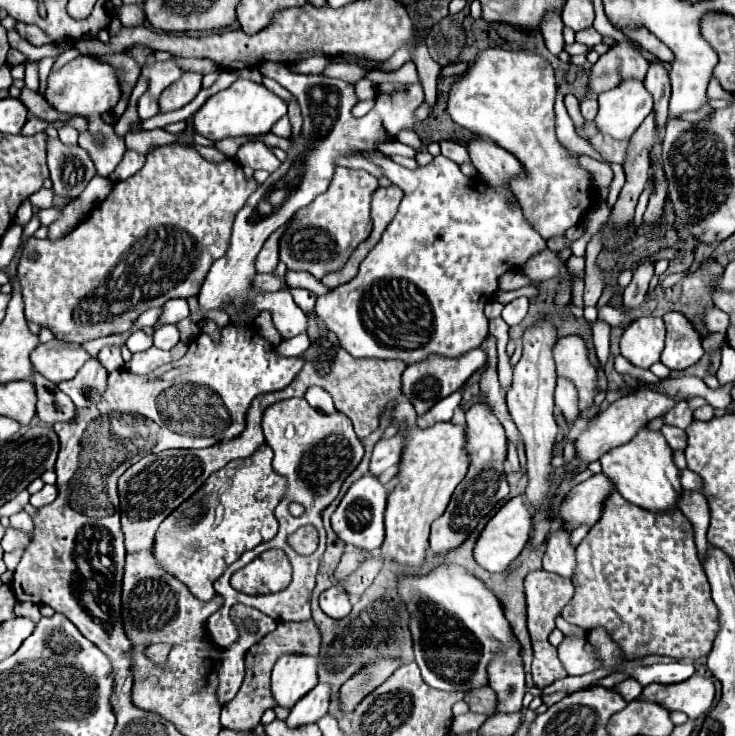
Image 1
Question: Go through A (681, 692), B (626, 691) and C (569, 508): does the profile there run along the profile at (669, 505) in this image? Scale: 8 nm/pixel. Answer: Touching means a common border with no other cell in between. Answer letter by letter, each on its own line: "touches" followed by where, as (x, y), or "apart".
A: apart
B: apart
C: touches (610, 479)

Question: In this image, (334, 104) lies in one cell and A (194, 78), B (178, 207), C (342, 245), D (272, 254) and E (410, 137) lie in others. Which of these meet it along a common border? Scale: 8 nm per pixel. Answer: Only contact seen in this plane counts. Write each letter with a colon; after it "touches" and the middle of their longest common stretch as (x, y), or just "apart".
A: apart
B: touches (229, 241)
C: touches (315, 197)
D: touches (262, 247)
E: touches (403, 128)

